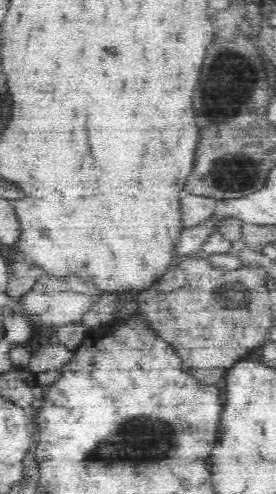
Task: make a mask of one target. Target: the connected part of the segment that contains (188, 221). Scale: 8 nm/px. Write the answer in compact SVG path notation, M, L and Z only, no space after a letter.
M182 194L180 202L180 224L184 229L204 224L215 215L216 198Z

